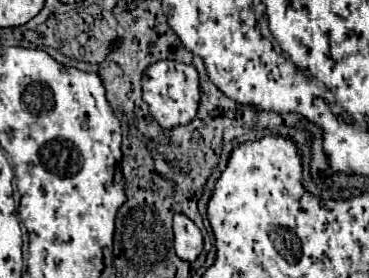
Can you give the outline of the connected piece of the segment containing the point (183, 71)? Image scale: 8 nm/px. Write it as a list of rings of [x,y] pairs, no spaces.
[[[173,60],[151,64],[142,75],[142,98],[149,106],[149,114],[163,130],[189,124],[197,116],[199,104],[199,78],[195,66]]]

